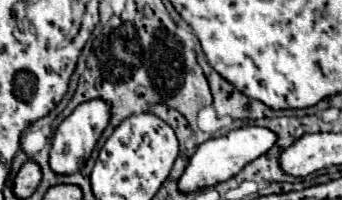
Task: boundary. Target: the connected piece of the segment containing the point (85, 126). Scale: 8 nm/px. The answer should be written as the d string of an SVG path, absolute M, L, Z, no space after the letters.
M90 100L80 104L64 122L56 128L54 138L52 138L52 148L50 148L50 168L54 174L76 174L86 160L90 158L100 134L104 132L106 124L110 120L108 104L104 100Z

